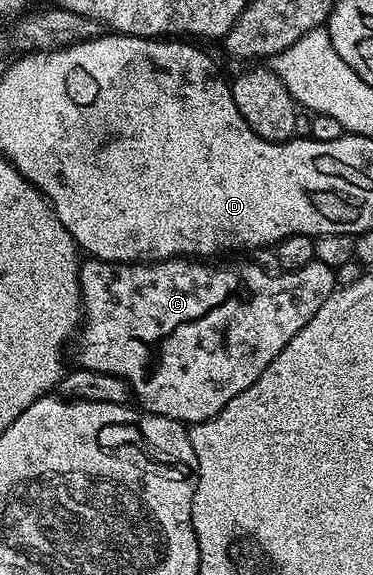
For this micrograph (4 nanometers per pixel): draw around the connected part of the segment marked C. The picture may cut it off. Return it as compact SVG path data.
M194 257L161 259L159 263L136 264L109 263L103 259L87 258L78 269L84 318L80 324L80 334L76 339L76 344L78 343L77 366L87 367L100 373L112 373L112 377L123 379L125 383L130 384L133 398L136 403L138 399L137 406L143 412L151 415L167 415L183 425L203 423L216 417L216 413L220 413L220 409L224 409L224 405L228 405L228 401L232 401L236 393L244 393L244 389L248 389L248 385L252 385L256 377L260 377L260 373L264 373L264 369L268 369L268 365L276 361L284 345L288 345L288 341L292 341L292 337L296 337L296 333L300 333L300 329L304 329L304 325L308 325L308 321L316 317L320 305L324 305L324 301L328 301L328 297L332 297L332 293L336 290L335 268L324 265L316 258L303 268L296 268L295 271L279 270L278 275L269 275L258 263L226 263L223 267L213 267L210 263L213 262L199 261Z

